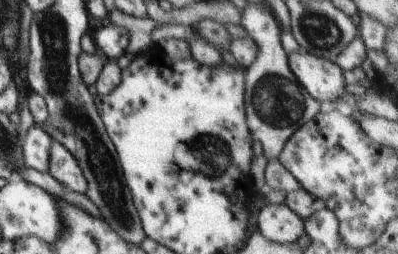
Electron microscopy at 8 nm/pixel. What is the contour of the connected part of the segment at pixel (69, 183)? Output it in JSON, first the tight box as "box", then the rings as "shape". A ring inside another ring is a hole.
{"box":[49,140,88,193],"shape":[[[52,140],[49,151],[49,173],[75,192],[87,193],[88,182],[76,158],[59,141]]]}

